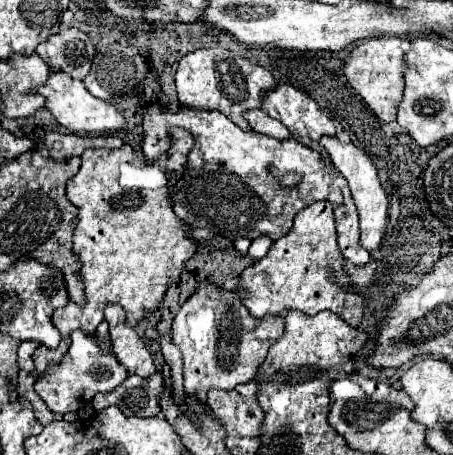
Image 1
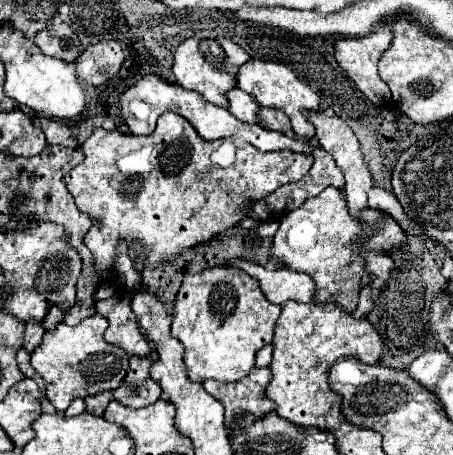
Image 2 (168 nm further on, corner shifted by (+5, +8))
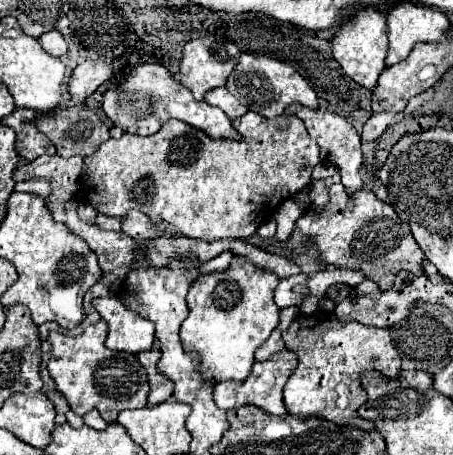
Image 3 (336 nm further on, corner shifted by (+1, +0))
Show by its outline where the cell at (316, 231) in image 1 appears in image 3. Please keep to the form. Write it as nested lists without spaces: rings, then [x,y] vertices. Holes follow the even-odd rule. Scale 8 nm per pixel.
[[[333,184],[331,200],[317,210],[305,212],[297,226],[303,234],[311,236],[327,264],[339,268],[353,268],[365,276],[375,276],[381,290],[393,286],[395,274],[407,270],[411,274],[423,274],[425,254],[415,242],[409,226],[397,218],[391,204],[381,202],[371,190],[361,190],[353,196],[347,194],[343,184]]]

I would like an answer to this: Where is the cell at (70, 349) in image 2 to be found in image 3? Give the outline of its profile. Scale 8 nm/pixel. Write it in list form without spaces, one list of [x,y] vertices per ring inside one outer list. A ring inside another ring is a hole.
[[[99,320],[85,328],[79,336],[63,336],[59,332],[49,334],[53,354],[49,360],[49,372],[57,382],[59,392],[67,398],[71,410],[79,416],[89,410],[99,410],[107,424],[115,424],[121,410],[127,408],[145,408],[149,396],[147,372],[141,368],[135,354],[113,352],[105,346],[107,324]]]

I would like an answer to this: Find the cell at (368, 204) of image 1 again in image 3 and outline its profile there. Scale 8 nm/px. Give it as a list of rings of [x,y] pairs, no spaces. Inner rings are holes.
[[[291,104],[289,108],[285,108],[283,114],[297,116],[305,122],[305,128],[307,128],[309,136],[313,140],[317,140],[317,144],[321,148],[321,162],[335,164],[339,168],[341,184],[347,188],[349,194],[355,194],[357,190],[361,190],[361,186],[363,186],[363,180],[361,180],[361,174],[359,174],[361,162],[363,162],[361,140],[359,140],[357,130],[351,126],[351,122],[345,116],[333,114],[333,112],[323,112],[323,110],[311,110],[311,108],[305,108],[301,104]]]

